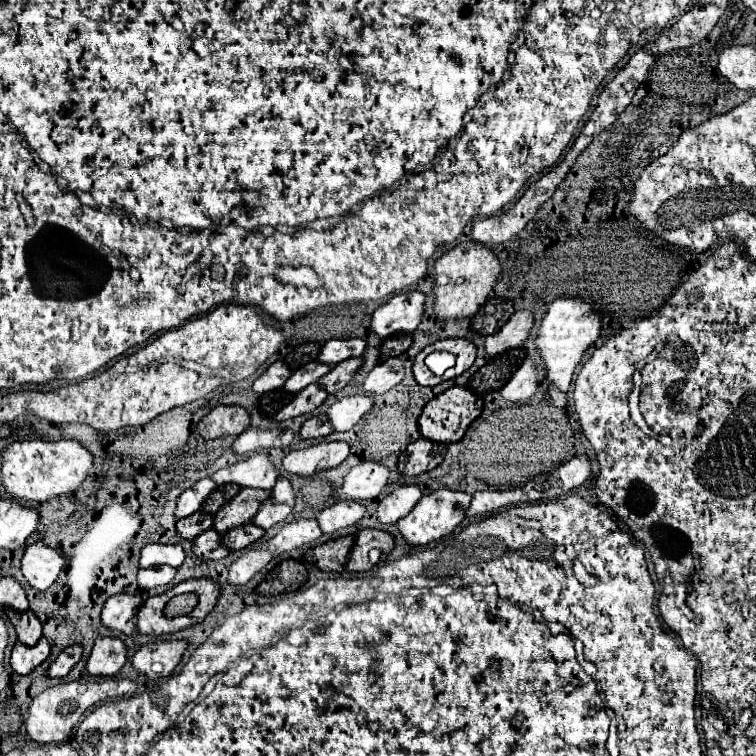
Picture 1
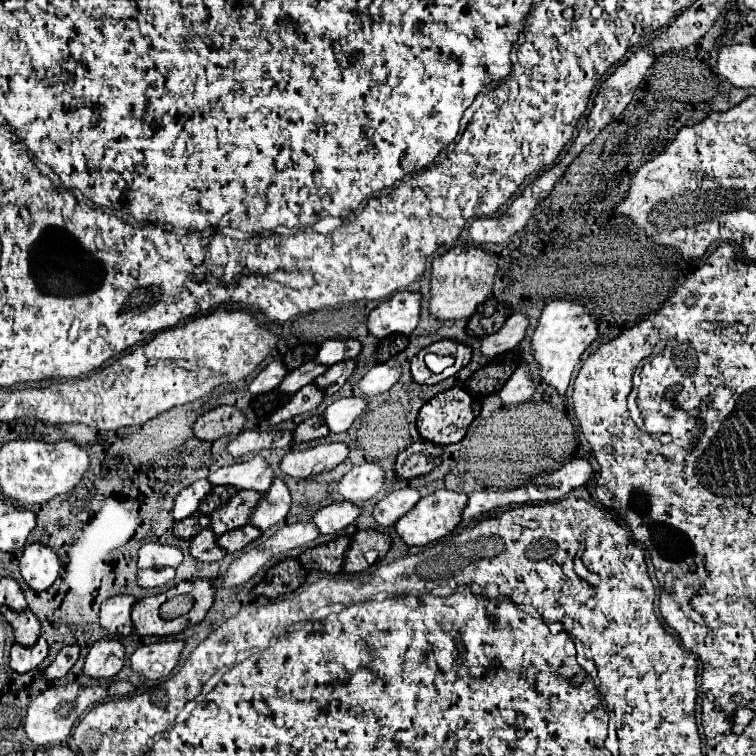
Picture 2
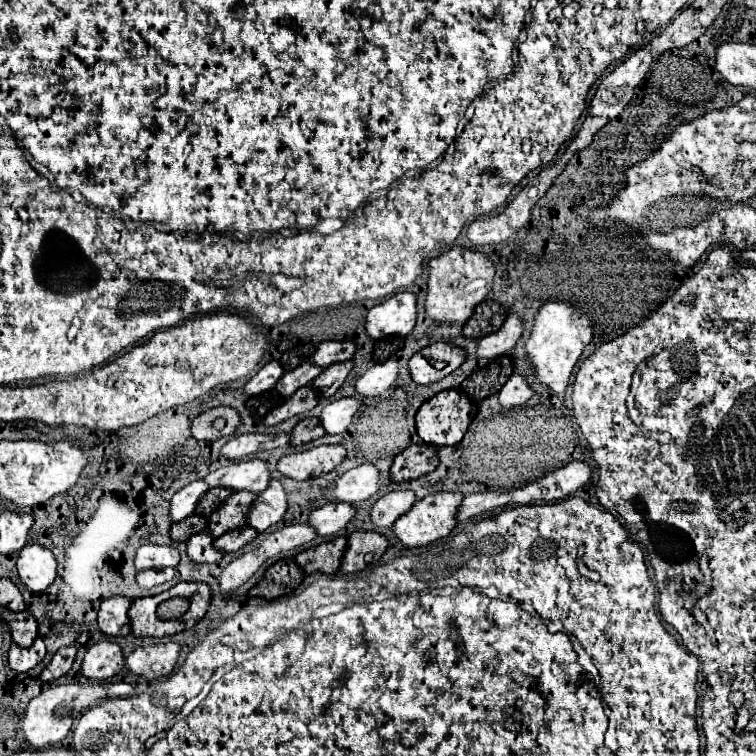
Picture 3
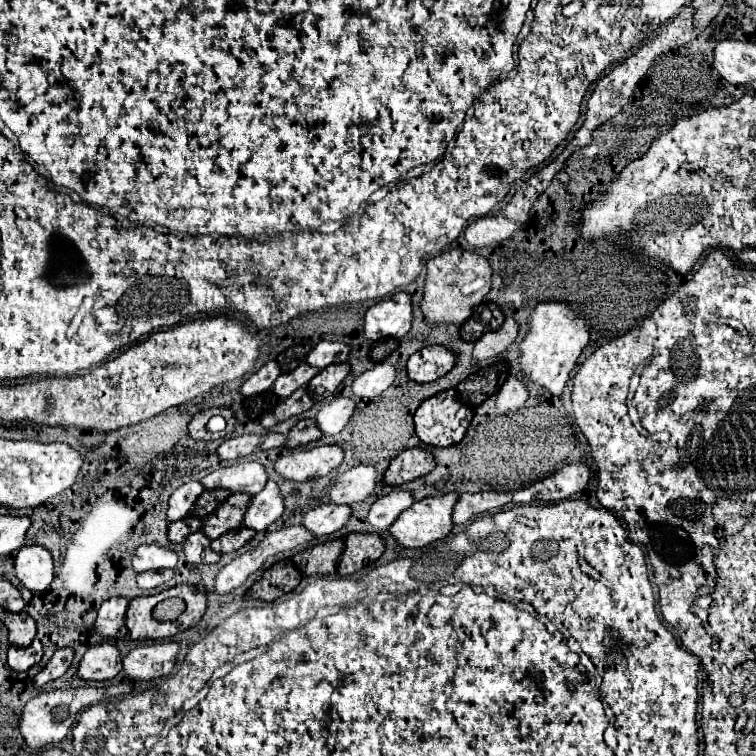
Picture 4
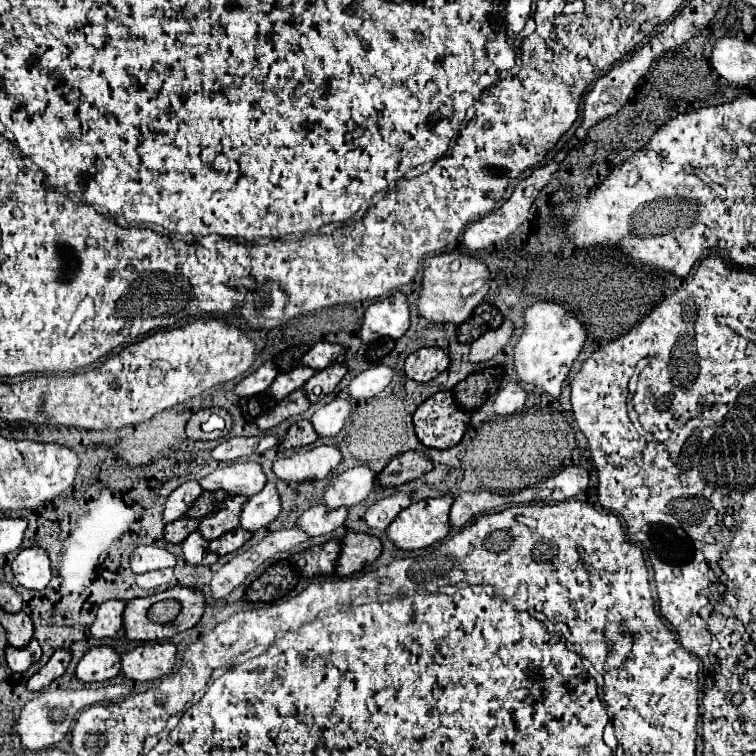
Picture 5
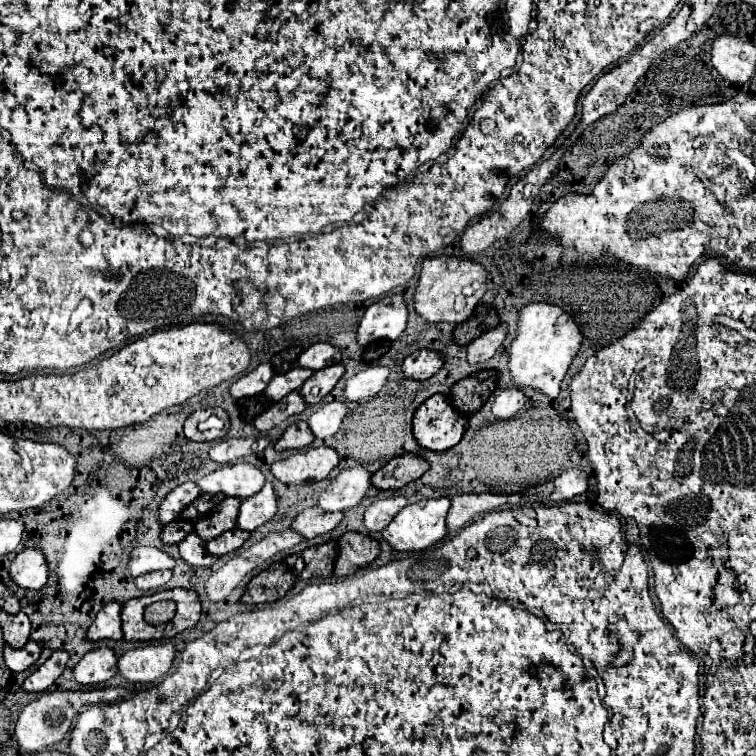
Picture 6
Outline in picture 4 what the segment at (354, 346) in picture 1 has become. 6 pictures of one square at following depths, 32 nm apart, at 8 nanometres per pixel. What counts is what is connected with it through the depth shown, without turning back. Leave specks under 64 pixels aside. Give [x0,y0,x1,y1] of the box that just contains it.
[306,342,350,370]

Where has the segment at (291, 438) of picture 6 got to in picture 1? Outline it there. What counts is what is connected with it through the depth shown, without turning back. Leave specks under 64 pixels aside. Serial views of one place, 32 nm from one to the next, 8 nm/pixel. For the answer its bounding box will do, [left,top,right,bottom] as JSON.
[298,414,332,440]

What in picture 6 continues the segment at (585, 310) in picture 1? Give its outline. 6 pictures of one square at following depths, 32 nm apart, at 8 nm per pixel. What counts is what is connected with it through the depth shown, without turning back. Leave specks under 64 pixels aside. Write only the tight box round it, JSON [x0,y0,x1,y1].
[508,304,582,398]

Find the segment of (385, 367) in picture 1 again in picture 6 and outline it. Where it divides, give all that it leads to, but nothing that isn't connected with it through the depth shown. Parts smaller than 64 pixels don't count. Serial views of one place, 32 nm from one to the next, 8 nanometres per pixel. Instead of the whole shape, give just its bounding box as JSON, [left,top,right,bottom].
[342,366,390,402]

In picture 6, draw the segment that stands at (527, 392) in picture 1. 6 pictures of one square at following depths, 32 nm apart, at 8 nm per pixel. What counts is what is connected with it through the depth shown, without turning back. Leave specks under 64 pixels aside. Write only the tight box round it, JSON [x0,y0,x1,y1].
[492,386,526,420]

